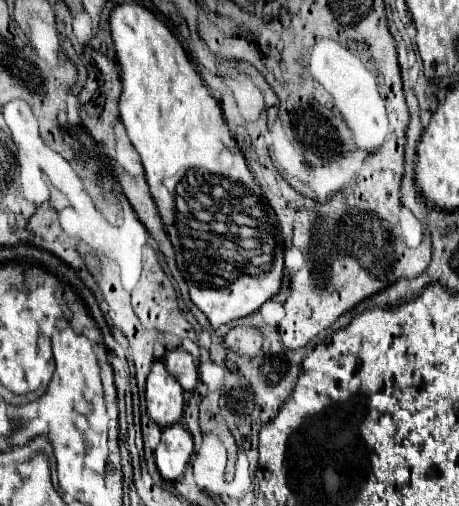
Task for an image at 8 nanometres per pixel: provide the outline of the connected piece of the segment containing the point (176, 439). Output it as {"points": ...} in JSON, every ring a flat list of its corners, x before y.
{"points":[[176,423,162,431,160,445,154,451,158,471,166,481,178,481,194,453,192,435,186,431,184,425]]}

